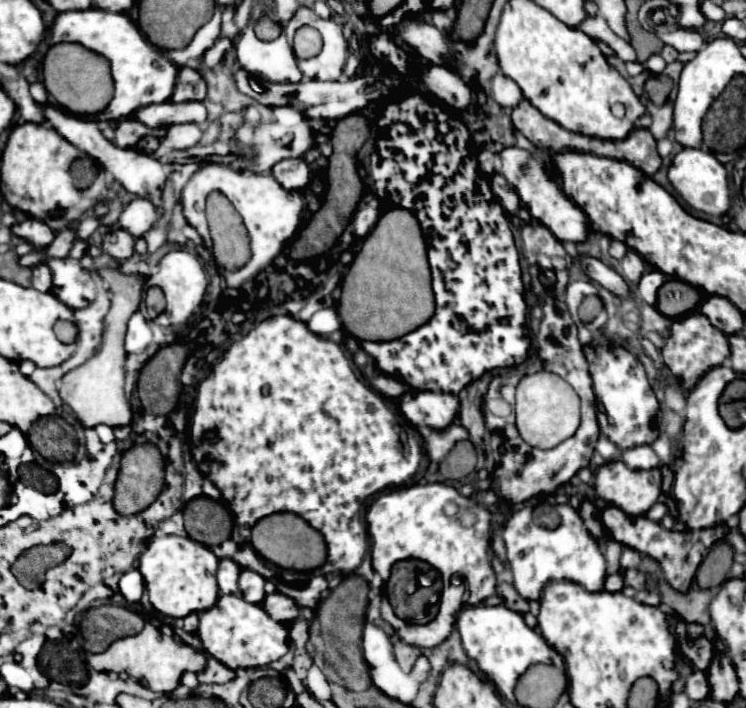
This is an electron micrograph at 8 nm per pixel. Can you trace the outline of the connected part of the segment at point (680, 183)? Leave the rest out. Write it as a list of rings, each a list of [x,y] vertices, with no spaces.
[[[683,148],[669,168],[669,182],[681,194],[681,198],[695,210],[723,216],[729,210],[729,186],[727,186],[727,170],[711,152],[699,148]]]

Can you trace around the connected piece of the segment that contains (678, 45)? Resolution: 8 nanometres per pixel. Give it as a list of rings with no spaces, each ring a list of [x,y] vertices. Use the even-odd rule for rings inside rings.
[[[677,28],[673,32],[661,32],[659,38],[679,52],[695,52],[703,46],[703,36],[691,28]]]

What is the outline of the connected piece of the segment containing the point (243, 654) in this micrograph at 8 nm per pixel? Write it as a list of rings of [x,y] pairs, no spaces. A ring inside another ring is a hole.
[[[235,594],[219,596],[213,608],[199,614],[197,636],[203,648],[231,670],[267,666],[285,656],[289,650],[287,628],[269,618],[269,614],[259,604],[249,604],[247,600]]]

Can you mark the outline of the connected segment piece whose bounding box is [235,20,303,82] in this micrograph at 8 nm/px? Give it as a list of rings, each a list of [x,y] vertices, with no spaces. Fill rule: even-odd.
[[[255,20],[239,32],[235,48],[239,66],[249,74],[257,74],[271,82],[301,82],[303,78],[287,38],[281,34],[271,42],[259,40],[255,36]]]

